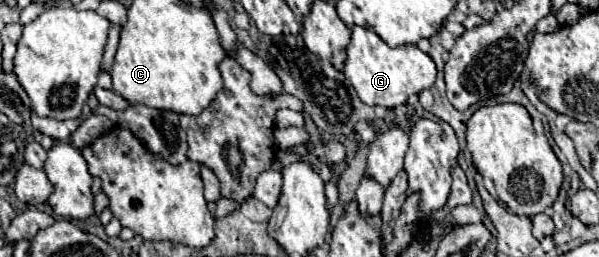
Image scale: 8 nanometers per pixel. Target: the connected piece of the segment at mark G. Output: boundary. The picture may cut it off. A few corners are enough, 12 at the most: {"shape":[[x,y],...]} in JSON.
{"shape":[[353,27],[345,77],[367,105],[399,107],[435,83],[417,45]]}

